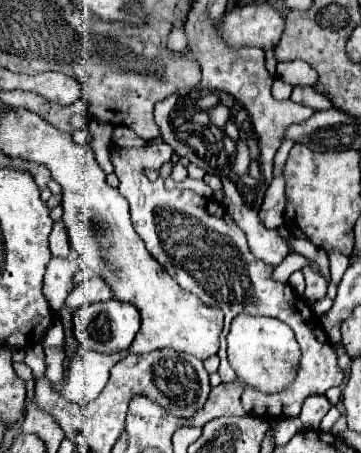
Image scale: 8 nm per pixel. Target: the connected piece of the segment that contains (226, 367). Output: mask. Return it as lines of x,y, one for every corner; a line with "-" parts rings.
154,143
146,147
120,147
110,151
110,161
114,165
114,173
120,179
120,193
130,203
130,215
136,233
146,243
152,257
162,263
162,267
190,293
198,295
206,305
220,307
226,315
224,329
220,333
220,377
222,381
234,381
236,373
226,359
226,333
230,329
230,321
238,313
260,313
270,315
284,321
296,335
302,349
302,367
298,369
298,377
294,385
276,395
262,395
254,389
244,389
242,407
248,415
256,415
268,421
298,417
302,403
310,395
324,395
330,387
342,383
344,373
338,369
336,353
322,325
318,325
318,317
314,317
310,305
296,297
290,285
282,285
270,279
272,269
262,265
246,245
246,237
238,225
234,225
232,217
226,213
222,205
212,199
206,199
194,191
166,189
164,179
158,177
150,181
146,171
160,171
164,163
172,157
172,147
166,143

